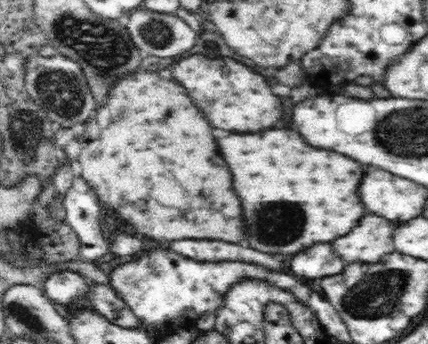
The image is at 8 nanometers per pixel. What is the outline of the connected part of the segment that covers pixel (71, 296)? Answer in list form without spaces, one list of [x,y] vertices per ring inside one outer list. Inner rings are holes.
[[[57,270],[50,274],[44,283],[44,294],[55,302],[75,306],[80,304],[80,296],[87,289],[88,281],[78,273],[69,270]]]

